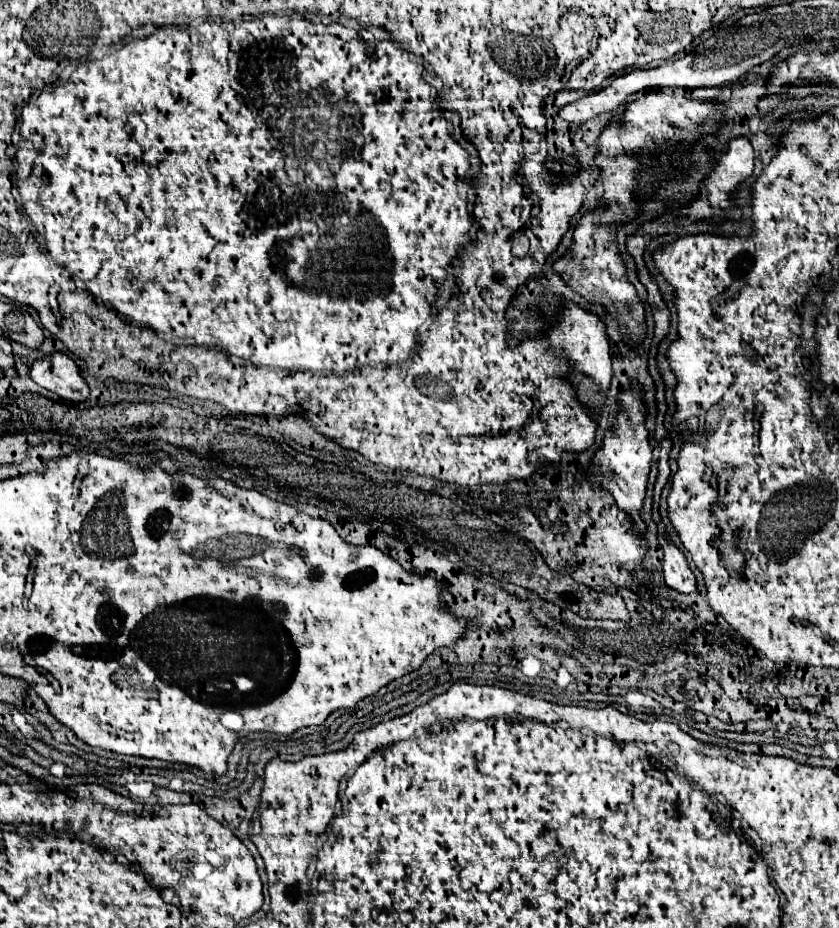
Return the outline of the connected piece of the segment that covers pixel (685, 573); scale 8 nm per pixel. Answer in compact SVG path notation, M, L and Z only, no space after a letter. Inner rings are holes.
M656 520L658 524L658 542L664 548L664 558L662 558L662 572L664 572L664 582L666 586L670 586L672 590L690 594L696 590L696 576L692 574L692 570L686 564L684 554L666 540L666 532L664 526Z

